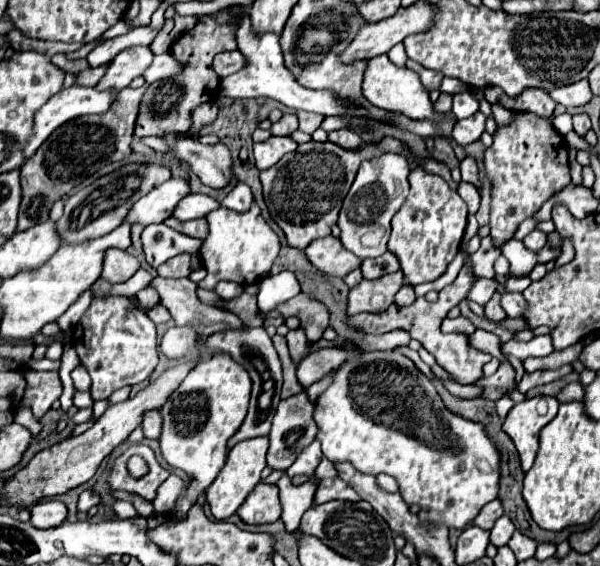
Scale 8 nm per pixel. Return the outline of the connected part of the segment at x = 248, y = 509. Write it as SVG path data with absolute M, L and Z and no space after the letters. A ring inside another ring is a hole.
M260 481L244 505L238 509L238 515L244 523L272 523L280 517L282 507L278 501L278 487L272 483Z

